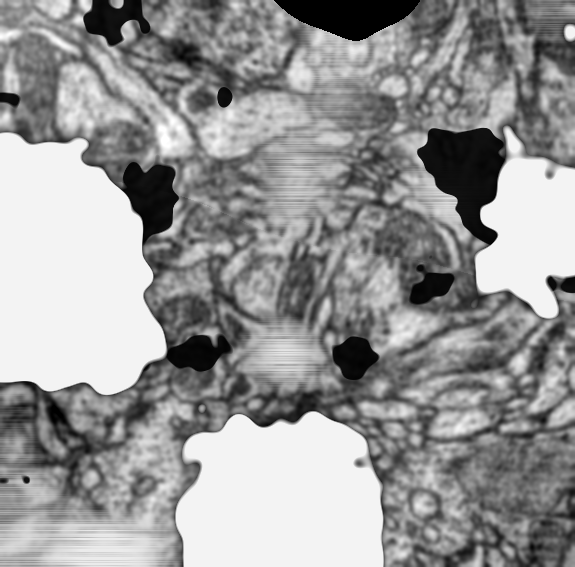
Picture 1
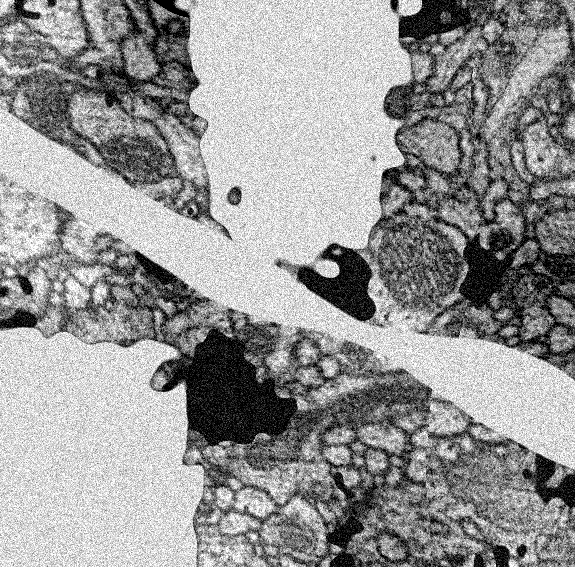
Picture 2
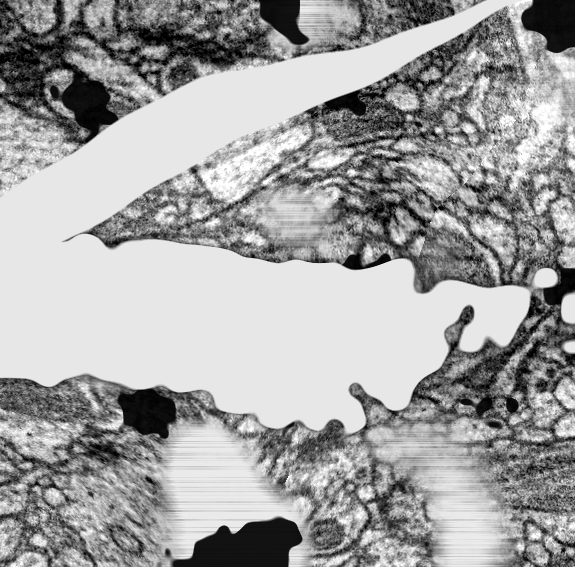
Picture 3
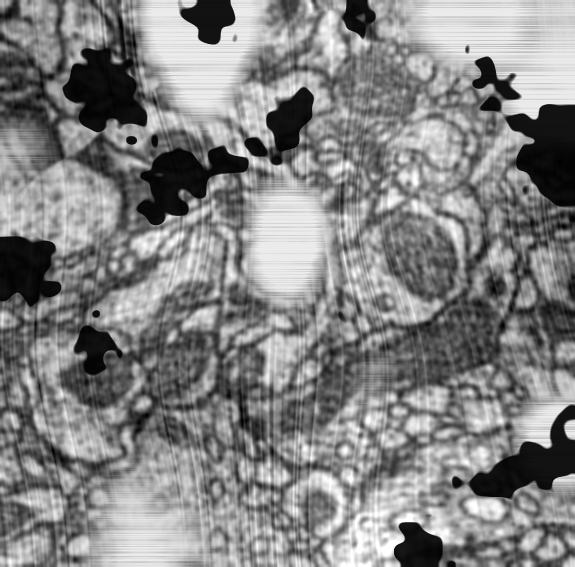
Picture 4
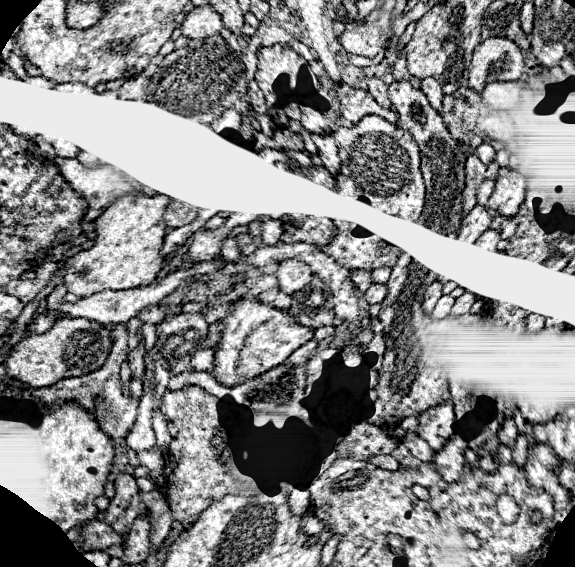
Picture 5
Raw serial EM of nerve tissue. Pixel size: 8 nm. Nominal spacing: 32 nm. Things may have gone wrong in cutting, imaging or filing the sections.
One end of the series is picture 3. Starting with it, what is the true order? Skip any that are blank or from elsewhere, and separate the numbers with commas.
3, 1, 2, 5, 4

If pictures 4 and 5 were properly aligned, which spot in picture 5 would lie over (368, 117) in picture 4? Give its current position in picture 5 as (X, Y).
(227, 101)

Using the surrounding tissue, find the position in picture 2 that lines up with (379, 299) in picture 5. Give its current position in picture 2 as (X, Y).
(306, 385)

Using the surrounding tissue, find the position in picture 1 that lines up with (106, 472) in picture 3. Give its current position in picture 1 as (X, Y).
(138, 429)

